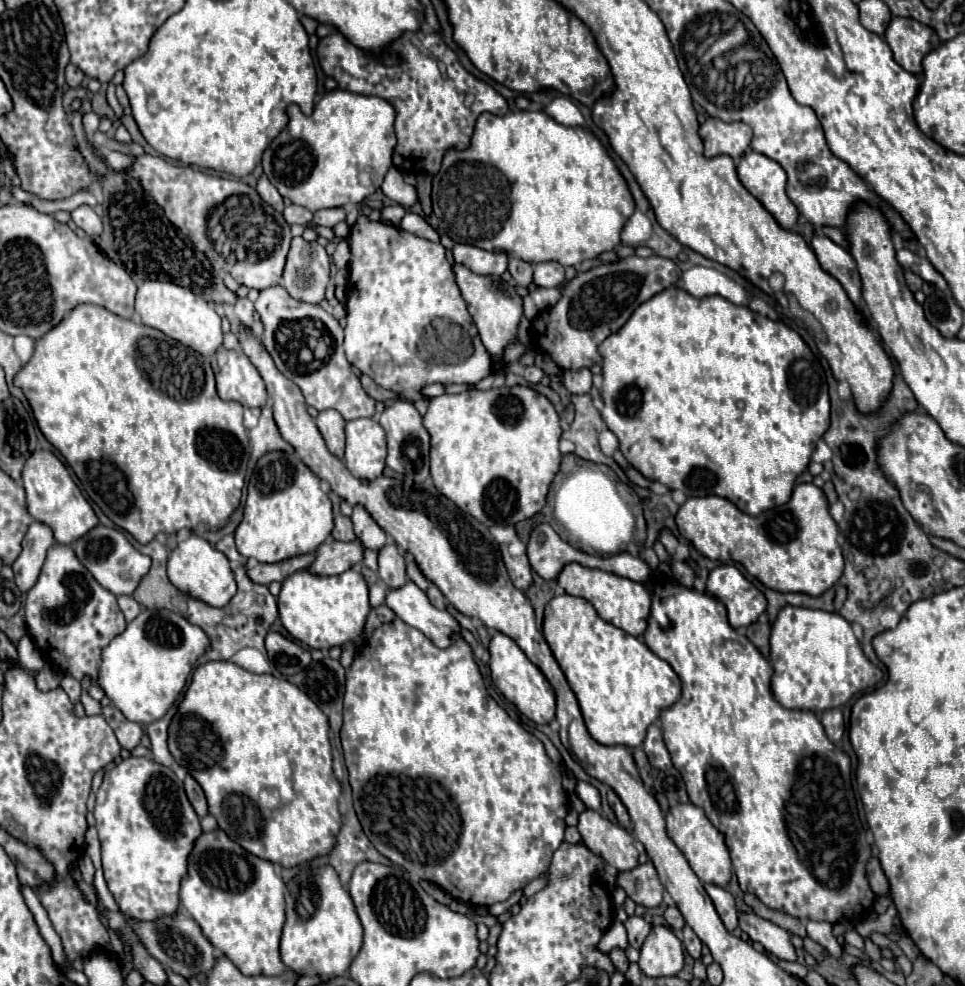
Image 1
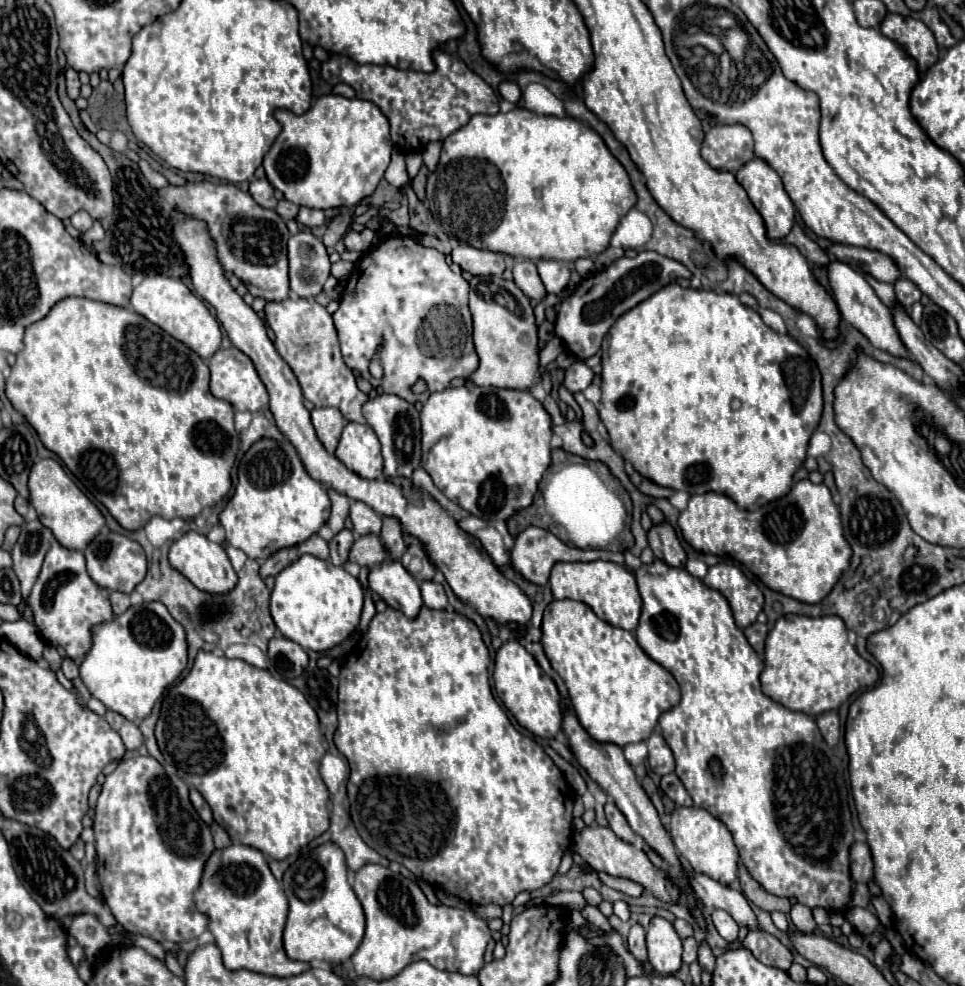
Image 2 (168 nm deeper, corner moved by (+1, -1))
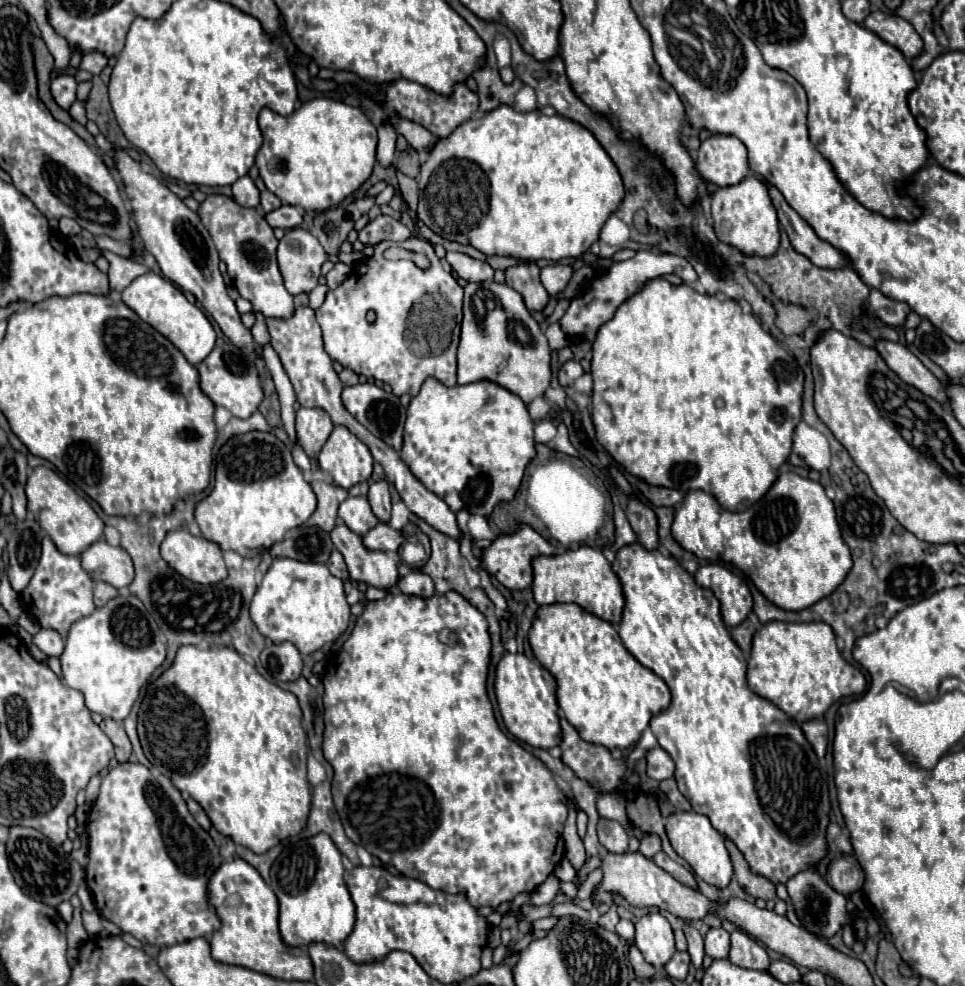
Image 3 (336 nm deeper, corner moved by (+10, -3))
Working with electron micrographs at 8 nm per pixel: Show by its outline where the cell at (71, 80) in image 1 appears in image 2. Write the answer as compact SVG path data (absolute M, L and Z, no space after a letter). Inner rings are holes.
M67 68L65 72L65 78L67 78L67 94L75 100L79 96L79 88L81 88L81 82L79 82L79 76L73 68Z

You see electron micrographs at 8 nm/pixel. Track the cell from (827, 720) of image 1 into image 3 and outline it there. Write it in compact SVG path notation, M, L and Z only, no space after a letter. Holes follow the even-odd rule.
M816 718L816 720L804 722L800 728L802 728L804 736L808 738L808 742L812 744L814 752L818 754L818 758L824 758L826 746L828 746L828 738L826 738L828 728L826 728L826 722L822 718Z

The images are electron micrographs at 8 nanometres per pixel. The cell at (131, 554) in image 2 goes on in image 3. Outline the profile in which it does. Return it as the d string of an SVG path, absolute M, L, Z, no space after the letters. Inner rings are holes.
M98 540L86 552L80 554L82 568L92 580L102 580L114 588L124 588L134 580L134 566L120 546L110 546L106 540Z

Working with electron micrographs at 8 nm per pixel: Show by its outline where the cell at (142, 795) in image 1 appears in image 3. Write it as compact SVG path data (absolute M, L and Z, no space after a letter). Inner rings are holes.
M132 762L118 764L102 780L98 800L92 806L90 816L86 820L86 832L88 832L88 866L86 866L86 884L88 884L88 890L92 892L96 910L106 920L110 920L112 924L116 924L122 932L128 932L128 934L136 936L142 944L154 944L154 946L162 948L162 946L180 944L180 942L186 942L186 940L192 940L192 938L198 938L198 936L208 936L208 934L212 934L212 932L216 932L220 928L222 922L220 922L220 918L216 914L216 908L208 902L208 882L210 882L212 874L220 868L222 858L220 858L218 846L214 844L214 840L210 838L210 834L188 812L182 794L174 788L174 784L170 782L170 778L166 778L166 776L162 776L162 778L152 776L152 772L146 766L142 766L140 762L134 762L134 764Z

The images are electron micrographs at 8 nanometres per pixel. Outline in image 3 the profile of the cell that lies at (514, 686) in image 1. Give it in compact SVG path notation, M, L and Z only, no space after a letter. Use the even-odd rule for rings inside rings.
M506 652L496 666L494 690L508 732L534 748L550 750L562 742L562 728L558 718L556 685L553 679L544 675L544 670L536 659Z

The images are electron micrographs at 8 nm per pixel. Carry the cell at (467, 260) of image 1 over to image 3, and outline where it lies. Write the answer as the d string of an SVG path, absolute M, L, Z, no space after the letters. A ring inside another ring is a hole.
M448 252L446 260L452 266L452 270L466 282L486 282L486 280L492 280L494 276L494 270L488 262L470 258L462 252Z

